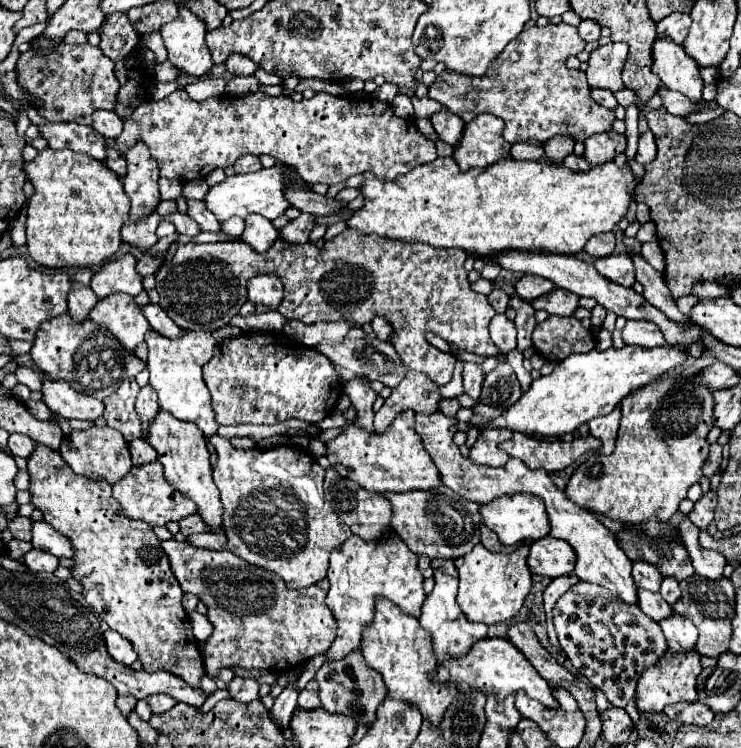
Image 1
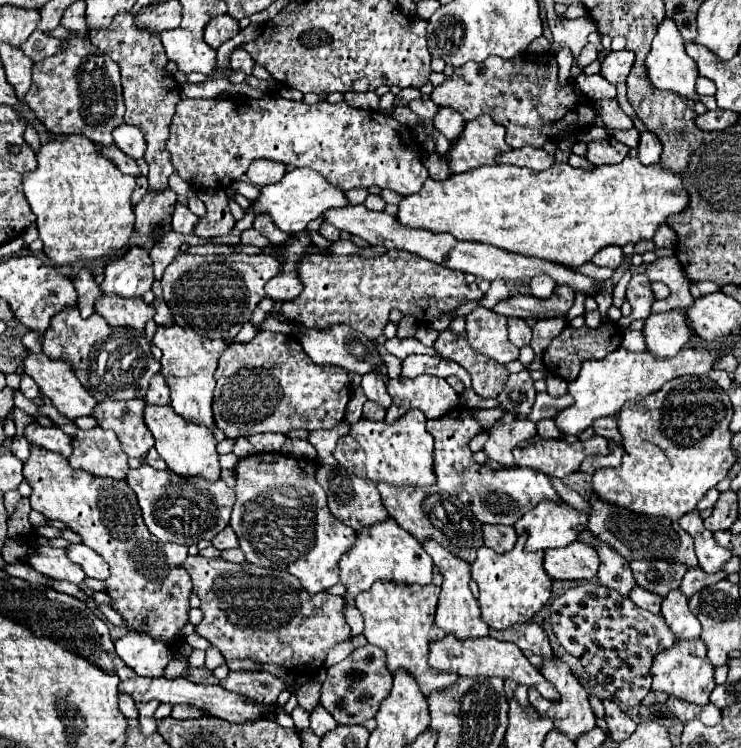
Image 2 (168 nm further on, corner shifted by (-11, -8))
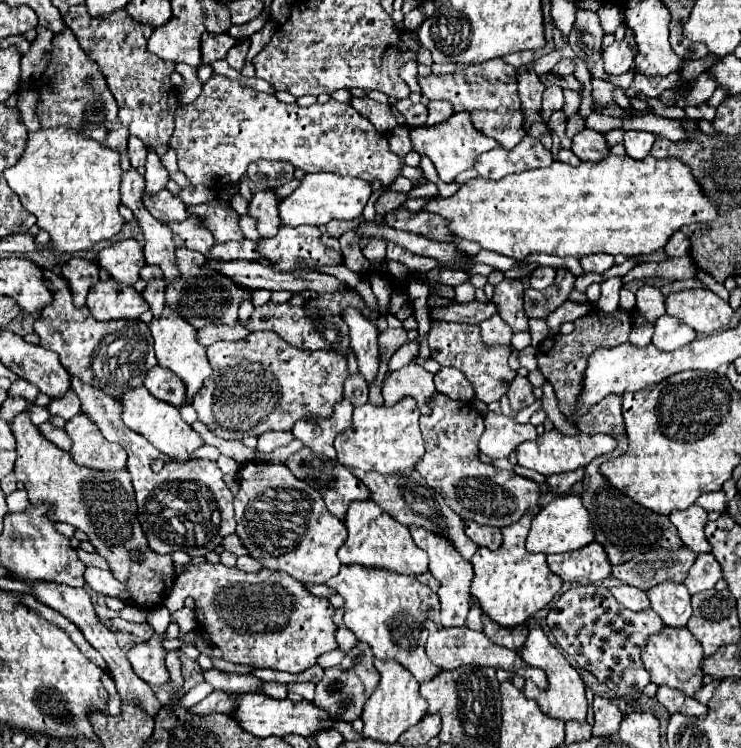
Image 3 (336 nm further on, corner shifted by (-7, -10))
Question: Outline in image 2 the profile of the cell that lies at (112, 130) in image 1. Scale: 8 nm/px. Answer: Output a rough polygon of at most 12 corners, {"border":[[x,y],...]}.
{"border":[[121,124],[113,130],[115,146],[135,160],[147,144],[139,128]]}

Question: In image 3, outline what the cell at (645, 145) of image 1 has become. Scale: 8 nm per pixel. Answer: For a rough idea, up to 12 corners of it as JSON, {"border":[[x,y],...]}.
{"border":[[627,130],[623,146],[627,156],[643,160],[655,134]]}

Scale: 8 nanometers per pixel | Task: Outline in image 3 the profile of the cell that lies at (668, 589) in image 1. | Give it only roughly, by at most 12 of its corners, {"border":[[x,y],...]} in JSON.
{"border":[[713,554],[697,556],[685,578],[689,594],[709,590],[723,578]]}

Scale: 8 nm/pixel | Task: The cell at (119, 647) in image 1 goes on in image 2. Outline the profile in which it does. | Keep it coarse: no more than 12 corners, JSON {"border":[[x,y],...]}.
{"border":[[127,632],[119,658],[139,676],[163,676],[171,648],[153,636]]}

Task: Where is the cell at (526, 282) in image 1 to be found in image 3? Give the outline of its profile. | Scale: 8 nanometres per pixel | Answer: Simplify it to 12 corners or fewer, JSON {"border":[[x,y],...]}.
{"border":[[535,268],[529,286],[545,290],[555,280],[555,268]]}

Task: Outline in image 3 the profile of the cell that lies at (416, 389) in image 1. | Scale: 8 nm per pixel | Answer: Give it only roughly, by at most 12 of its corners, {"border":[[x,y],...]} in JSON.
{"border":[[413,362],[383,382],[385,406],[409,396],[431,414],[433,374]]}

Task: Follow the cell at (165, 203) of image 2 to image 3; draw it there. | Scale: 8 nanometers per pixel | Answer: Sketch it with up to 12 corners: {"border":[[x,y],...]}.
{"border":[[153,150],[145,164],[145,192],[157,194],[169,182]]}

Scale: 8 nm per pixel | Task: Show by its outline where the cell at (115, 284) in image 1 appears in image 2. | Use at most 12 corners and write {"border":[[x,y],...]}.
{"border":[[149,252],[109,260],[101,290],[143,296],[155,280]]}

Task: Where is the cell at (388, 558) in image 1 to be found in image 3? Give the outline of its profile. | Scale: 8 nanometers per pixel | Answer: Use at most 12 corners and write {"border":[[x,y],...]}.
{"border":[[375,502],[349,506],[341,564],[421,576],[427,554]]}

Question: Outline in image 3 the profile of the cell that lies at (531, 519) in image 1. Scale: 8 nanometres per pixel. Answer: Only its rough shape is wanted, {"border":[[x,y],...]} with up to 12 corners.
{"border":[[577,494],[555,496],[533,518],[527,550],[559,554],[593,542]]}

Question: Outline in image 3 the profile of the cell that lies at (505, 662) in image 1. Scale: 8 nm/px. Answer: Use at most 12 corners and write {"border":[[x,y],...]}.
{"border":[[427,620],[435,666],[491,666],[549,686],[543,670],[483,632],[437,628]]}

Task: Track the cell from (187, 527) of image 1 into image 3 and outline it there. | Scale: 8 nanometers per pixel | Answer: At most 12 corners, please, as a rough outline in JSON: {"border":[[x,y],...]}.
{"border":[[235,534],[223,538],[223,548],[235,556],[247,554],[247,548]]}

